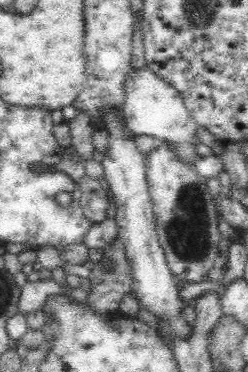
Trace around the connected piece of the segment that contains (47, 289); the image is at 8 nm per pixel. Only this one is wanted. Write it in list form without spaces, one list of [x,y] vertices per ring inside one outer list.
[[[43,275],[36,282],[27,282],[20,292],[17,312],[25,315],[41,310],[48,295],[64,292],[64,290],[61,288],[61,282],[52,280],[49,275]]]

